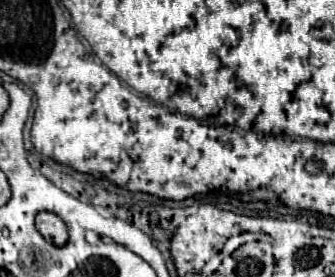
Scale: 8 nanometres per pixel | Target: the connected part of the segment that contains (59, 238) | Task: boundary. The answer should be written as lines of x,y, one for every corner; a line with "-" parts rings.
39,212
35,216
35,224
37,224
37,230
41,232
41,236
45,236
47,242
53,242
57,246
67,242
67,226
57,214
53,214
53,212

